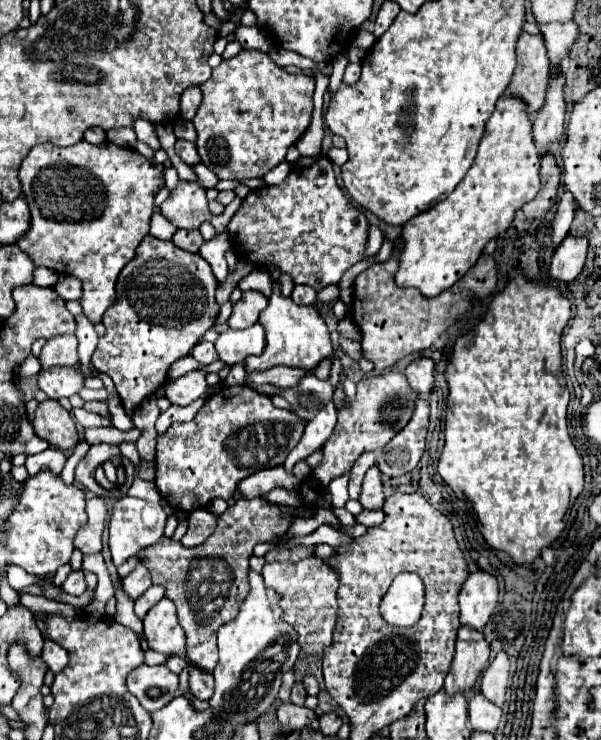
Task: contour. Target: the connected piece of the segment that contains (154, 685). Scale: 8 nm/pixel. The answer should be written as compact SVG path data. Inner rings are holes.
M140 665L128 675L128 689L146 711L158 711L178 695L178 675L166 665Z

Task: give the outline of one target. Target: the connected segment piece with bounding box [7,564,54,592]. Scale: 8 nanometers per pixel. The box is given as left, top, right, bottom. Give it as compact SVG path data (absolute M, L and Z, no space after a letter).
M12 564L9 565L7 570L7 581L16 592L20 592L22 589L34 584L42 584L44 582L52 583L53 578L54 575L51 575L46 579L40 579Z

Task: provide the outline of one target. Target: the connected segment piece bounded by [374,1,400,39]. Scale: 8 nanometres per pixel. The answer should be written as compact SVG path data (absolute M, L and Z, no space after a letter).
M384 1L384 5L380 7L380 13L376 17L376 27L374 27L374 37L376 39L380 39L386 33L386 29L394 23L398 13L400 13L400 5L396 5L392 1Z

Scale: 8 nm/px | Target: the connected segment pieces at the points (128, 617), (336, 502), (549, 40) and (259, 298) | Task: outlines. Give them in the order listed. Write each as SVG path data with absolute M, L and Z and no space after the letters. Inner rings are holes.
M118 577L118 587L116 587L116 599L118 599L118 605L116 605L116 615L114 619L120 619L126 627L130 627L132 631L136 631L138 635L142 635L142 621L134 615L132 607L134 607L134 599L124 595L124 589L122 589L122 579Z
M348 473L342 475L340 479L332 479L332 483L328 485L328 489L332 493L332 505L334 507L344 507L346 505L346 501L348 501L346 487L348 487Z
M530 6L526 7L526 21L536 24L540 33L544 35L544 43L546 43L546 49L550 53L550 61L554 61L556 65L566 63L568 51L570 51L570 47L574 45L574 41L578 37L578 27L572 21L561 26L560 29L558 23L538 25Z
M246 291L242 299L234 305L228 325L232 329L246 329L258 321L258 315L264 311L268 299L258 291Z

